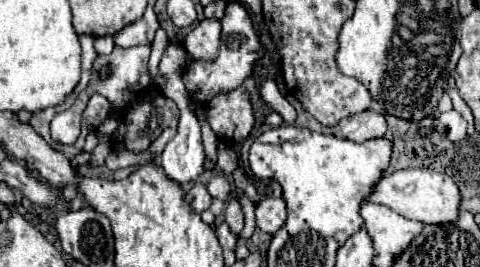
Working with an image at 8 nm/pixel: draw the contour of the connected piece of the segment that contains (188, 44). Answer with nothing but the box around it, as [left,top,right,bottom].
[182,18,220,60]

